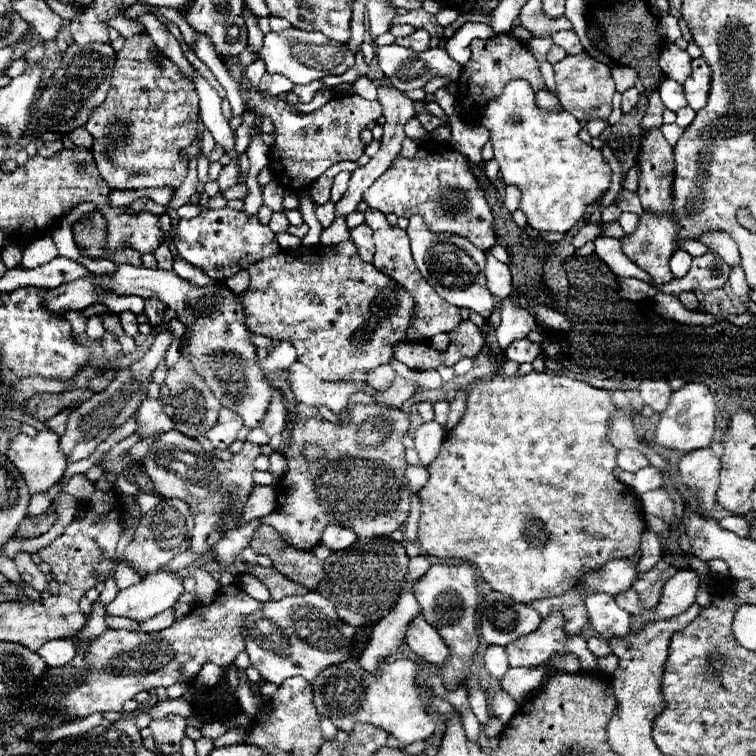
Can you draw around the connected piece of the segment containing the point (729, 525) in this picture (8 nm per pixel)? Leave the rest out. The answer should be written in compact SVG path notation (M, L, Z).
M730 515L730 517L724 517L720 521L722 527L726 527L728 531L740 535L740 537L746 537L748 535L748 529L750 529L750 523L746 517L740 517L740 515Z

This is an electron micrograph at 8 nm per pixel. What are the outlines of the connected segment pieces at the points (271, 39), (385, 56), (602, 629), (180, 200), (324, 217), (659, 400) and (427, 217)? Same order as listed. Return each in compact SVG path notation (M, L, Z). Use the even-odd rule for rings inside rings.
M286 29L282 33L270 31L264 35L264 47L258 57L264 61L268 73L280 73L288 77L294 85L308 85L310 81L322 79L326 75L342 75L348 67L354 65L354 55L348 45L334 43L322 33L302 31L302 29Z
M394 43L394 45L388 45L388 47L378 47L376 57L378 57L378 67L382 69L382 73L390 79L390 83L396 89L402 89L402 91L412 91L412 89L424 87L436 75L448 77L448 79L456 81L460 77L460 69L462 69L456 61L452 61L448 57L448 53L446 53L444 47L434 47L434 49L416 53L416 51L410 51L410 49L400 47L400 45Z
M594 593L586 597L586 607L590 615L592 629L602 639L624 639L630 635L630 613L620 609L612 595L606 593Z
M192 159L192 161L190 161L190 171L188 171L188 175L186 175L184 183L174 191L174 195L172 195L170 203L166 205L166 213L180 209L180 207L182 207L182 205L186 205L186 203L190 201L190 197L196 193L196 187L198 187L196 165L198 165L198 161L196 161L196 159Z
M328 201L326 205L316 205L316 215L318 215L318 221L322 221L322 229L328 229L336 217L334 203Z
M646 379L640 383L638 387L642 399L646 405L650 405L656 413L662 413L670 401L670 395L672 395L672 389L666 381L660 381L660 379Z
M428 143L424 151L418 151L414 159L396 159L392 167L364 193L364 201L370 209L382 211L384 215L394 213L396 217L422 215L430 231L448 231L470 239L480 251L488 251L496 245L494 217L472 175L468 159L452 147Z

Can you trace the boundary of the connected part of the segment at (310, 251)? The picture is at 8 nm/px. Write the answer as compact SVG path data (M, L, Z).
M344 241L338 245L314 245L298 247L290 251L280 251L272 259L262 259L260 263L248 267L250 285L240 295L244 307L244 317L248 329L256 335L266 335L270 339L288 341L298 351L298 361L308 365L314 375L322 381L342 381L354 371L372 371L378 365L390 363L394 345L408 341L408 327L412 325L414 299L388 275L376 271L372 263L360 259L356 245Z

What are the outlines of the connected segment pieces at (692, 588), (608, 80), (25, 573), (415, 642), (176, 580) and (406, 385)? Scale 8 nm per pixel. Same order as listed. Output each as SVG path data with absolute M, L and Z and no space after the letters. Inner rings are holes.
M680 569L666 585L662 591L662 597L656 607L642 611L638 615L632 615L632 631L640 631L644 623L650 619L668 619L684 609L688 609L696 601L696 591L700 587L700 577L694 569Z
M566 55L562 61L554 63L554 79L556 79L556 95L564 107L564 111L572 113L578 121L590 119L608 119L612 111L612 95L614 95L614 79L610 67L596 61L590 55Z
M18 553L16 557L14 557L14 563L16 563L16 567L18 567L18 573L20 573L20 577L30 585L30 587L34 587L36 591L44 591L44 589L48 589L48 577L36 567L36 563L32 561L32 557L30 557L30 553Z
M416 617L410 623L406 633L406 645L426 663L434 663L434 665L446 663L450 655L450 649L440 637L440 633L436 633L436 629L430 623L426 623L424 617Z
M154 573L142 579L138 585L120 591L116 599L106 605L106 613L146 621L164 609L174 607L182 593L184 587L180 577L174 573Z
M396 377L394 383L392 383L392 387L376 397L376 403L386 405L386 407L404 407L404 403L410 397L414 397L414 393L416 393L416 387L414 387L412 381Z

